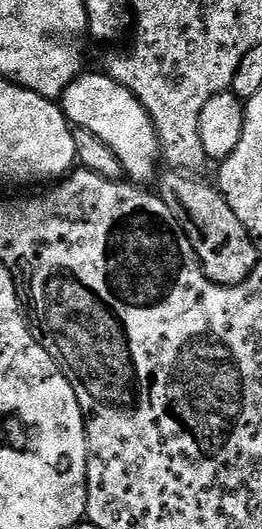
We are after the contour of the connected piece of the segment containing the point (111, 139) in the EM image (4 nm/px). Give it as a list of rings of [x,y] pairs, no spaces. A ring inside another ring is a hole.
[[[103,71],[92,72],[89,76],[81,74],[64,91],[62,107],[69,124],[90,130],[90,134],[98,134],[98,138],[118,154],[118,162],[122,162],[124,175],[129,181],[144,186],[152,175],[157,175],[156,163],[162,160],[160,139],[156,136],[150,114],[146,114],[138,98],[134,98],[126,86],[112,80]]]

